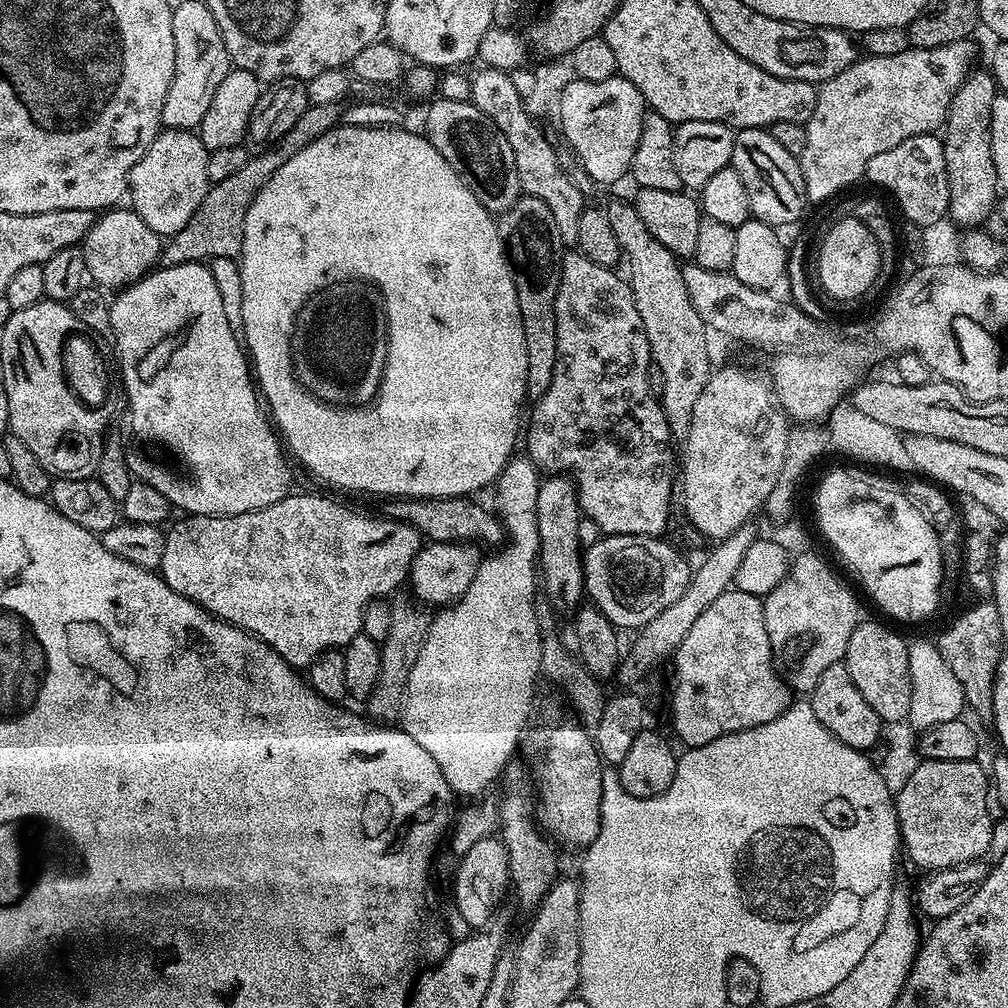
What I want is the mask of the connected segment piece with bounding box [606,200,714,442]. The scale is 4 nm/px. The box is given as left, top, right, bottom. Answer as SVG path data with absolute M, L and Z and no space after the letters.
M612 200L606 205L606 213L618 238L618 246L626 257L626 264L628 262L626 279L632 289L634 306L638 306L638 318L642 318L642 326L646 330L652 363L662 370L662 390L658 393L660 406L668 420L673 441L682 442L688 437L698 397L714 371L714 363L708 357L710 332L702 318L698 318L698 310L694 310L690 294L686 294L681 261L666 250L650 230L646 230L646 222L638 218L635 203Z

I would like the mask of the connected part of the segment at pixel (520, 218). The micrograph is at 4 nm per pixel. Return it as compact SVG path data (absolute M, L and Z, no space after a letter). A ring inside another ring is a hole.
M521 195L510 210L498 220L504 247L514 269L518 310L522 314L522 330L526 334L526 390L527 399L535 402L550 390L554 366L558 358L558 330L556 329L556 295L566 245L558 234L558 222L550 214L550 206L542 198Z

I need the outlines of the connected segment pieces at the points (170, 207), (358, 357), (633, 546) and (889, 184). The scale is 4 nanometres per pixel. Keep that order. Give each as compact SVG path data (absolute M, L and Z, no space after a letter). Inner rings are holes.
M164 128L156 135L150 150L128 175L130 207L161 238L178 234L194 217L210 187L206 174L208 148L195 131L183 128Z
M345 282L325 288L315 297L306 314L301 315L298 320L294 337L296 368L304 368L304 372L308 372L308 376L303 376L300 381L313 396L326 404L339 404L346 408L371 404L376 399L376 392L384 377L384 363L388 353L387 326L384 301L373 285L360 282L353 286Z
M604 534L599 538L582 552L584 591L617 630L645 628L666 606L674 606L692 581L693 569L688 569L679 550L671 548L660 536Z
M929 134L906 138L906 142L898 142L891 150L882 150L882 154L874 154L870 158L866 180L885 188L896 199L900 212L912 224L917 224L917 229L924 229L948 216L948 203L950 202L950 182L948 181L948 163L944 153L944 141L939 135Z

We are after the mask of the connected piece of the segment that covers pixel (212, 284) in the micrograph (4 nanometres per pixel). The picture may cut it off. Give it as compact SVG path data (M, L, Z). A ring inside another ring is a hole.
M204 262L160 266L135 284L129 284L127 288L117 291L115 296L111 301L110 326L116 352L120 355L120 372L124 375L124 388L128 391L128 412L132 415L132 428L144 440L165 444L174 455L180 456L181 462L188 467L188 477L180 481L174 473L159 468L154 461L144 460L140 464L140 472L138 468L139 479L154 486L154 490L162 490L162 494L166 494L173 509L180 511L181 508L181 513L193 516L237 516L262 510L266 506L274 506L274 502L282 502L282 498L286 498L293 491L292 472L288 469L289 461L286 459L285 449L275 427L270 423L265 409L261 407L262 400L258 395L258 389L255 383L250 382L250 361L242 347L241 337L236 336L234 330L230 330L230 322L226 322L226 313L222 310L222 297L218 294L218 282L211 267Z

